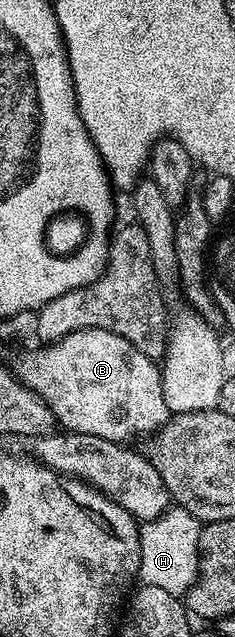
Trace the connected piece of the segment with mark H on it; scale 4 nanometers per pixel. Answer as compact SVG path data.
M172 506L156 520L148 520L139 529L141 566L138 579L149 586L161 586L169 594L182 597L199 576L201 522L185 509Z

